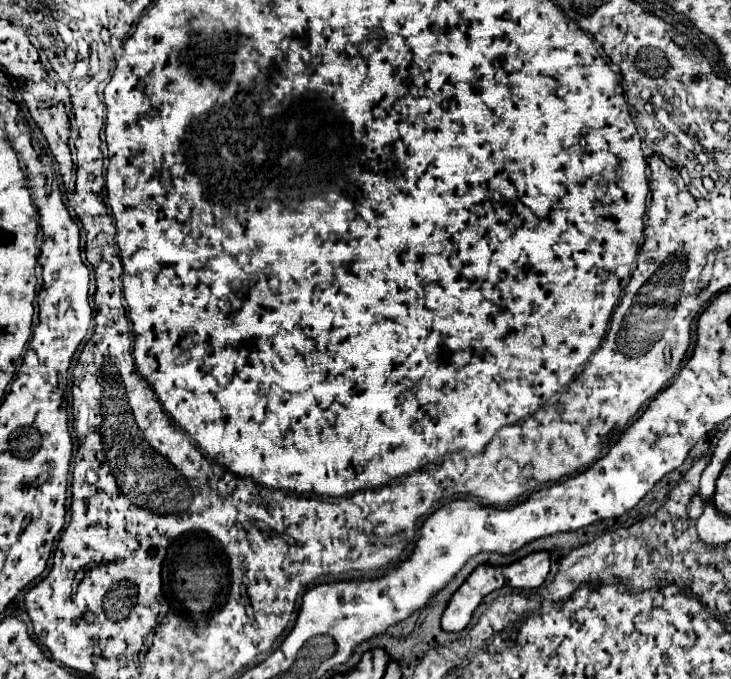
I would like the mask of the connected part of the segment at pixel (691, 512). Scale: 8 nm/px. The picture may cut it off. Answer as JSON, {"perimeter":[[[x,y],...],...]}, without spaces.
{"perimeter":[[[694,494],[690,498],[690,504],[688,504],[688,518],[690,520],[696,520],[702,512],[704,512],[704,506],[710,502],[710,498],[702,498],[700,494]]]}

